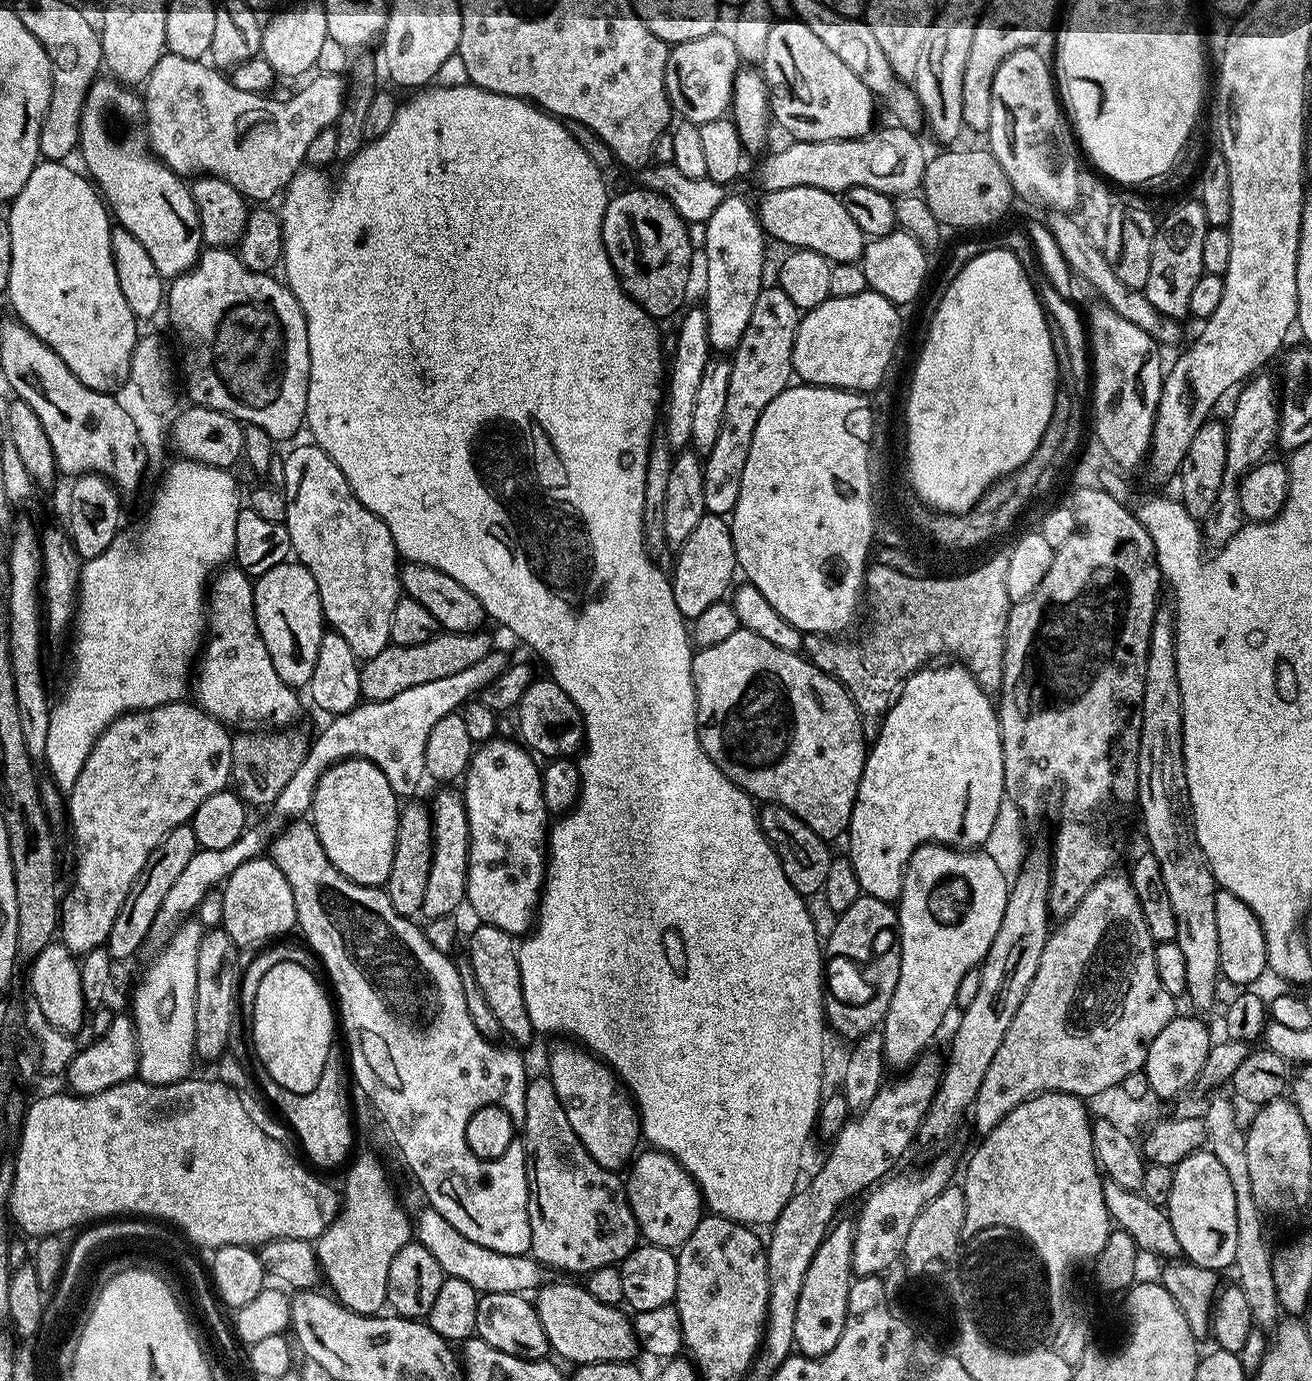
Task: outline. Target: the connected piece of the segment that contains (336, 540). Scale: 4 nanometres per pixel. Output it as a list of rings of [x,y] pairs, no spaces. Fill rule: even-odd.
[[[307,442],[308,444],[300,444],[297,448],[292,448],[288,452],[288,457],[284,460],[284,486],[282,485],[282,493],[285,501],[288,503],[286,506],[286,527],[290,534],[290,542],[292,543],[292,552],[294,553],[295,559],[306,566],[306,570],[310,570],[310,574],[314,574],[314,582],[318,586],[318,594],[320,595],[320,601],[322,602],[322,610],[324,611],[324,619],[329,629],[335,630],[338,634],[342,634],[342,638],[346,638],[346,642],[350,642],[350,650],[354,650],[354,654],[361,661],[369,660],[374,658],[374,654],[378,654],[384,648],[389,647],[390,644],[390,617],[394,615],[394,606],[400,601],[402,595],[402,589],[400,586],[400,570],[402,567],[401,561],[398,559],[398,553],[396,551],[396,540],[390,538],[390,530],[387,524],[384,523],[380,517],[372,513],[371,508],[362,506],[362,502],[358,502],[358,498],[354,494],[354,490],[350,490],[350,482],[346,482],[346,474],[342,474],[342,470],[338,470],[338,466],[334,462],[334,458],[330,458],[330,454],[326,454],[326,450],[319,448],[315,442]]]

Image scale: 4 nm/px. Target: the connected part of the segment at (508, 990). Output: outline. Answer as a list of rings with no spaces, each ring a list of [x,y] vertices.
[[[480,924],[476,926],[476,929],[472,932],[472,937],[468,940],[468,956],[466,956],[466,962],[474,970],[474,978],[478,978],[478,986],[482,990],[482,995],[486,998],[490,1010],[494,1012],[494,1016],[498,1020],[498,1026],[501,1027],[503,1035],[507,1038],[509,1036],[512,1040],[517,1040],[517,1042],[512,1042],[520,1045],[530,1043],[534,1039],[534,1033],[532,1031],[532,1023],[530,1022],[530,1014],[526,1014],[526,1002],[522,998],[522,978],[518,970],[516,949],[517,945],[514,943],[513,936],[489,924]]]

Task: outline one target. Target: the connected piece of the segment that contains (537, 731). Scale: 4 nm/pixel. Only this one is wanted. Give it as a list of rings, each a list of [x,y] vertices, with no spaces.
[[[551,678],[533,679],[530,687],[516,703],[514,715],[516,724],[520,727],[519,739],[541,757],[568,758],[581,747],[584,719],[580,717],[579,710],[566,694],[566,690],[562,690],[562,686],[558,686]]]

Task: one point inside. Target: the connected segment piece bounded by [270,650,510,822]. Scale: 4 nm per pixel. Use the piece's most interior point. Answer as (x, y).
(391, 733)

